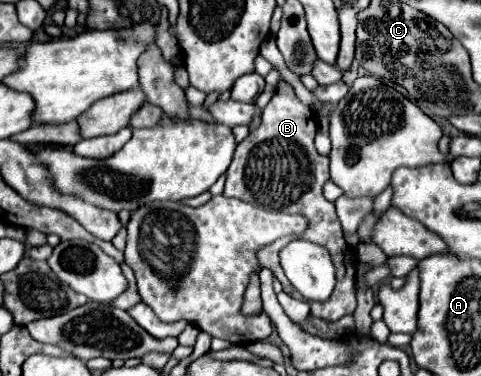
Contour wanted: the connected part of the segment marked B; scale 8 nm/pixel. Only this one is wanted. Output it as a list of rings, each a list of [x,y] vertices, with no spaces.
[[[280,81],[274,97],[262,111],[262,123],[258,129],[236,147],[234,159],[228,167],[228,179],[224,187],[226,197],[236,197],[256,207],[284,213],[300,213],[308,217],[310,225],[302,239],[318,243],[328,249],[332,263],[336,267],[336,287],[328,301],[316,303],[308,301],[310,313],[320,319],[336,321],[356,309],[356,269],[358,259],[354,249],[350,249],[342,237],[342,227],[334,209],[334,203],[326,201],[322,195],[328,175],[328,159],[322,157],[314,147],[316,135],[316,115],[310,107],[298,101],[294,89]]]

